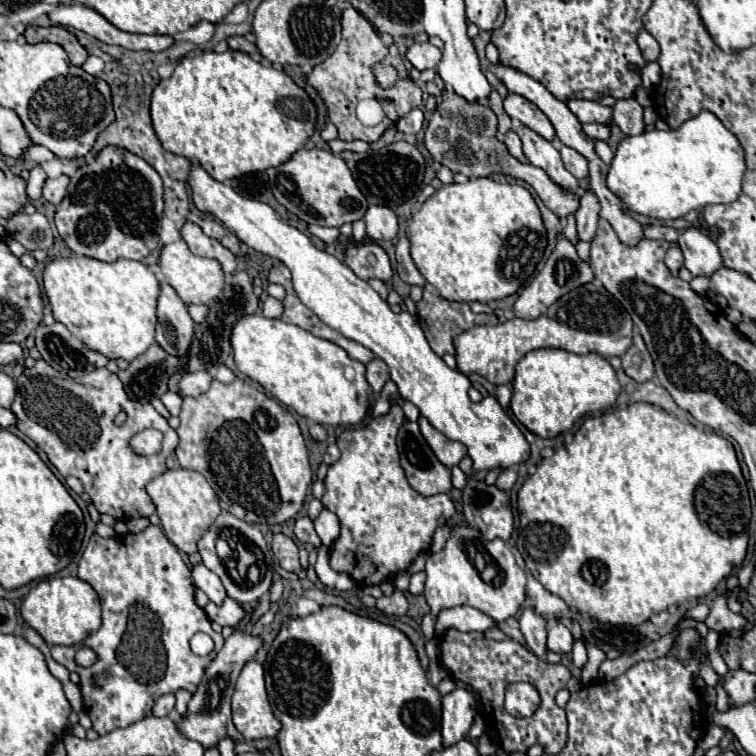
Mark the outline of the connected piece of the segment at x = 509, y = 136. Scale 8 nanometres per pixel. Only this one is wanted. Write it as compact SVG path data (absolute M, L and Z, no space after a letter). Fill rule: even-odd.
M507 131L507 133L505 133L505 145L507 145L509 153L511 153L515 159L519 159L521 163L527 161L527 157L525 157L523 151L521 151L521 139L519 139L519 135L517 135L515 131Z

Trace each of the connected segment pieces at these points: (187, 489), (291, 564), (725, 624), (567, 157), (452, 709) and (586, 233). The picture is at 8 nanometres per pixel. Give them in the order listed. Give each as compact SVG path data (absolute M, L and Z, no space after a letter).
M181 467L169 469L147 483L147 493L157 507L157 515L161 519L161 527L167 539L187 555L195 553L199 537L207 531L207 525L211 525L211 521L215 521L215 517L221 513L215 491L205 481L205 477L197 471L189 471Z
M275 533L273 541L271 541L271 551L275 555L275 559L279 561L279 565L287 571L299 573L301 565L299 565L299 547L295 545L295 541L283 533Z
M717 595L705 623L707 623L709 629L723 633L723 631L733 631L733 629L743 629L749 621L743 615L737 615L727 607L725 595Z
M561 147L559 149L559 153L561 153L561 159L563 159L563 165L565 165L565 169L571 173L571 175L575 175L577 179L585 179L587 177L587 159L583 157L583 155L579 155L575 149L571 149L571 147Z
M457 687L441 701L441 735L443 745L453 745L467 737L475 717L475 697L471 691Z
M587 189L587 191L581 193L579 209L577 209L579 239L591 241L591 237L595 237L597 221L599 221L599 201L597 201L595 193L591 189Z

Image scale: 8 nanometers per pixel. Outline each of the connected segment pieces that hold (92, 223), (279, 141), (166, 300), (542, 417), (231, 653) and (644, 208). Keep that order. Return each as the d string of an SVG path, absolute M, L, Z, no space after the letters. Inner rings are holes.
M107 145L93 163L71 177L65 199L55 213L55 225L67 247L85 257L113 263L117 259L145 259L157 247L157 227L163 215L163 181L139 155Z
M203 51L195 59L183 57L169 79L161 79L151 95L151 119L163 149L199 163L215 181L227 181L245 173L281 165L313 135L317 109L307 93L289 75L253 61L241 51ZM293 111L307 111L307 119Z
M161 283L157 301L157 337L155 341L171 355L187 357L187 345L191 345L193 321L187 307L179 299L177 291L169 283Z
M535 349L519 363L513 381L513 415L539 437L557 437L573 427L573 423L593 411L611 407L621 391L613 367L607 359L589 353L575 355L563 349Z
M231 635L229 639L225 639L223 649L217 653L217 657L213 659L213 663L205 669L205 675L199 683L199 689L193 693L189 705L187 705L187 713L177 717L175 725L179 729L179 733L191 741L197 741L203 745L203 749L211 749L217 747L221 739L231 737L235 743L243 741L243 735L235 729L233 721L231 721L231 695L233 695L233 687L235 687L235 679L239 677L243 665L255 657L257 649L261 647L261 639L259 637L251 637L251 635Z
M703 109L679 129L653 129L623 139L609 167L607 187L635 213L655 219L677 219L691 209L735 201L741 193L745 169L745 151L739 139L715 113Z

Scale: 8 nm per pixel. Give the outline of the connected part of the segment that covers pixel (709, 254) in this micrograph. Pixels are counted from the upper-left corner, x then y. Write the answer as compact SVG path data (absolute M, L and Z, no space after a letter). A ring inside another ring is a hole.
M687 227L687 229L679 231L677 243L679 243L679 249L683 251L685 267L693 275L709 277L715 269L719 269L723 265L717 245L697 227Z

